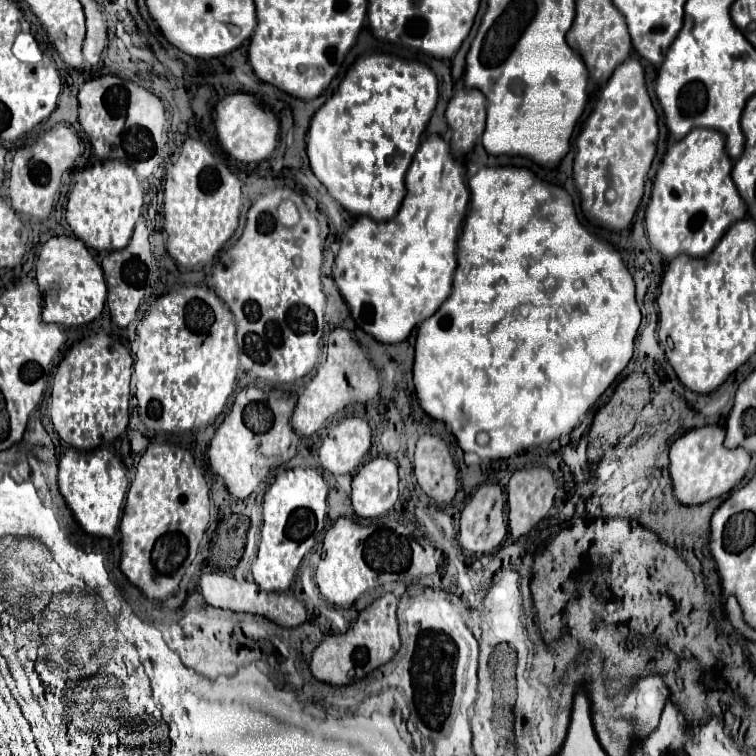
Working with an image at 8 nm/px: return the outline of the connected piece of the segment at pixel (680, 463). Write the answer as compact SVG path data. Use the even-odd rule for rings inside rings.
M704 425L690 429L670 447L670 477L680 503L694 505L728 493L744 477L750 465L750 453L744 447L724 447L726 431L720 425Z

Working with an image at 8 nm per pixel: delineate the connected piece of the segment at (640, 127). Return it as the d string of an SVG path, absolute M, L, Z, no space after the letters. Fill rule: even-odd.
M630 55L608 79L600 99L586 119L574 157L574 181L582 197L584 215L610 229L628 229L644 193L644 181L658 141L658 115L646 91L644 67L640 57ZM616 193L616 197L614 197Z

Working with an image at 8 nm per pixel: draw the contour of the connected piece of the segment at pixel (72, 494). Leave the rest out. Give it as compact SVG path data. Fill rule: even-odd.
M70 447L58 463L58 485L68 507L72 509L74 517L86 533L96 537L112 537L118 531L124 499L129 488L126 467L118 455L110 453L104 447L90 451L78 451Z

